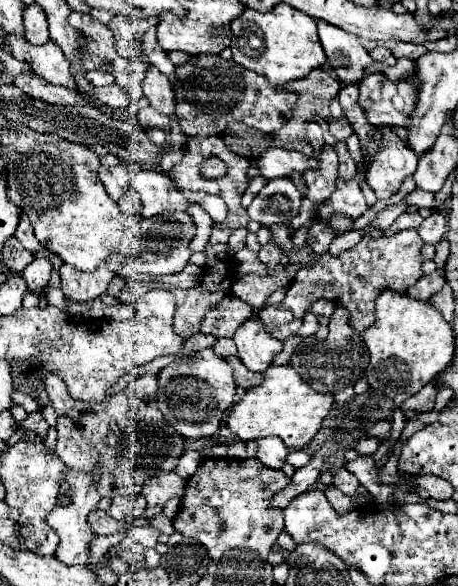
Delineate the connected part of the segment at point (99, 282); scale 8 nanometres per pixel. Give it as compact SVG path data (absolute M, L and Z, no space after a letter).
M113 253L111 257L107 257L107 261L103 261L103 265L99 265L99 269L95 269L91 273L77 271L75 267L63 263L61 269L59 269L63 293L67 297L73 297L79 303L97 299L99 295L105 293L107 285L111 283L113 275L117 273L121 261L123 261L123 257L119 257L119 255Z

